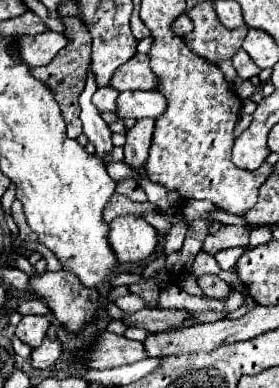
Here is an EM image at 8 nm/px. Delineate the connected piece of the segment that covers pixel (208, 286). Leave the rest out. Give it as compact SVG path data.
M203 274L197 278L197 284L203 290L203 294L211 298L225 298L231 292L229 284L223 282L217 274Z

